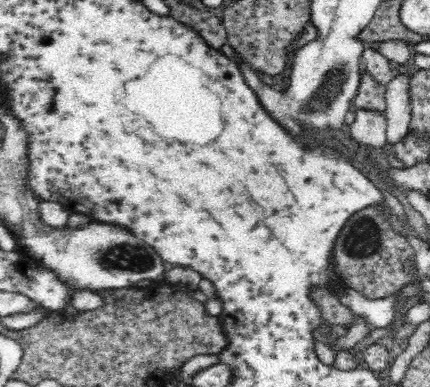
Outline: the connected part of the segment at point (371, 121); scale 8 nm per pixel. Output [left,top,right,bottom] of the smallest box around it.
[350,108,386,148]

